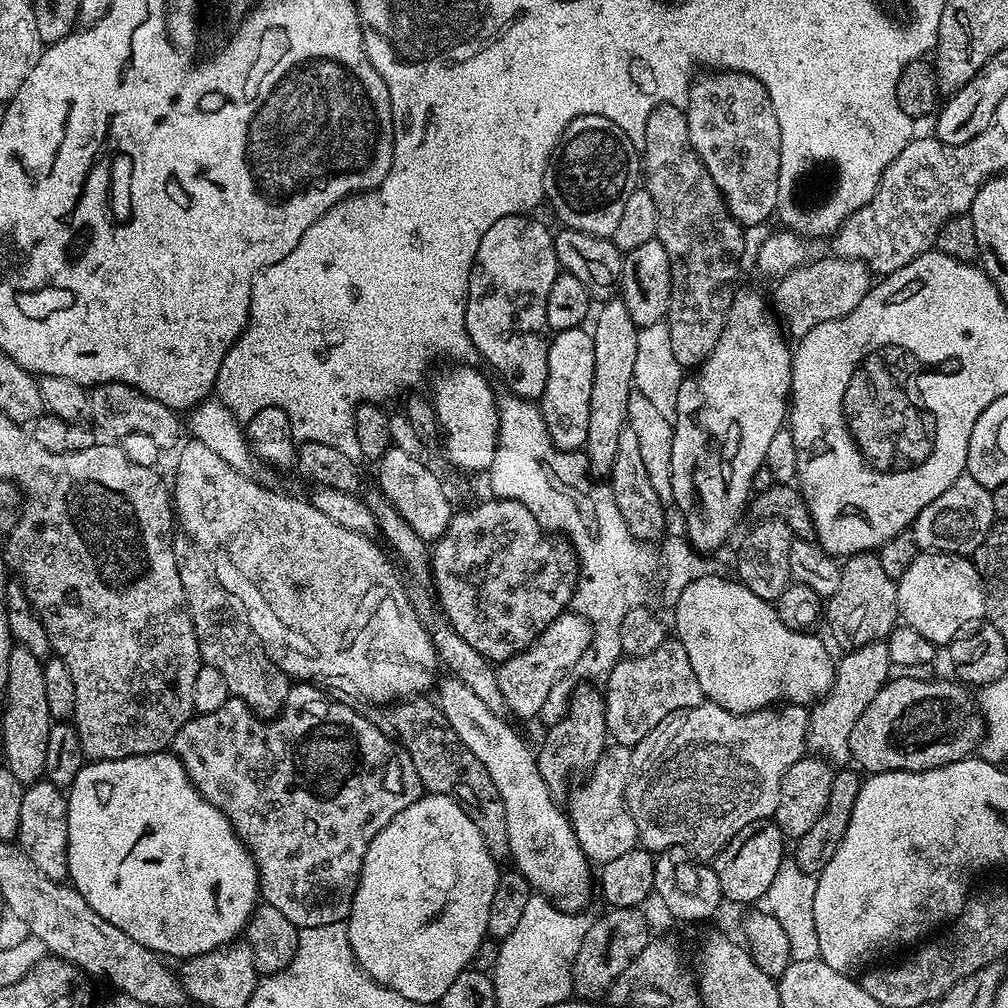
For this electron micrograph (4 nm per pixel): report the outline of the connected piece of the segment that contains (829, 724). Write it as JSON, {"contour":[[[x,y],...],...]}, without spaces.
{"contour":[[[875,640],[861,648],[854,648],[843,653],[844,657],[835,661],[836,677],[830,690],[821,700],[811,705],[808,714],[809,753],[815,754],[822,760],[827,760],[833,766],[844,766],[850,760],[850,730],[858,726],[858,718],[862,718],[862,710],[874,702],[878,690],[888,683],[890,669],[890,650],[887,643]]]}

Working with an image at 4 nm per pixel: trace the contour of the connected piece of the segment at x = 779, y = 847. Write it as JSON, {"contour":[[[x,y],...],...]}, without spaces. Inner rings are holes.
{"contour":[[[771,819],[755,820],[750,826],[742,826],[714,861],[721,897],[736,904],[763,901],[770,890],[770,882],[774,882],[774,874],[778,874],[778,866],[786,859],[784,844],[786,838]]]}

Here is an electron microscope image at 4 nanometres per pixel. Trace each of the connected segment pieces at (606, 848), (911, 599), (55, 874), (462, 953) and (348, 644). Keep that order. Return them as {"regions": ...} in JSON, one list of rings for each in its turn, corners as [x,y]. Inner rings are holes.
{"regions":[[[[613,743],[593,766],[592,771],[587,773],[585,780],[588,781],[580,789],[577,787],[567,801],[569,804],[566,804],[566,811],[572,821],[572,829],[578,838],[580,849],[589,861],[596,863],[597,860],[597,865],[603,866],[621,854],[626,854],[626,850],[637,847],[634,818],[624,800],[631,773],[632,749],[625,744]]],[[[921,552],[906,574],[896,581],[896,614],[910,630],[918,630],[931,644],[947,646],[986,616],[984,583],[975,563],[967,556],[945,552]]],[[[43,778],[27,785],[22,794],[22,810],[16,835],[30,862],[34,862],[34,866],[38,866],[46,878],[57,882],[68,880],[68,798],[65,789]]],[[[421,794],[373,838],[366,850],[366,858],[360,871],[360,881],[356,883],[356,893],[352,896],[352,909],[346,921],[350,946],[356,956],[356,961],[364,969],[364,973],[382,987],[394,990],[414,1002],[422,1002],[426,1006],[435,1005],[444,997],[446,990],[454,986],[454,978],[458,978],[458,974],[462,974],[475,961],[478,946],[488,936],[490,901],[494,898],[494,886],[498,886],[500,874],[498,862],[490,854],[478,826],[470,822],[463,806],[457,800],[451,800],[449,796]]],[[[189,439],[187,443],[179,449],[180,457],[176,460],[176,488],[174,484],[171,489],[174,516],[179,527],[180,524],[184,527],[181,528],[183,535],[189,536],[203,552],[208,553],[212,564],[218,564],[218,570],[222,568],[222,572],[217,575],[222,576],[220,585],[226,590],[231,590],[232,580],[250,580],[254,586],[258,586],[262,590],[262,596],[266,596],[268,604],[280,616],[280,620],[290,624],[294,630],[296,628],[302,630],[302,634],[328,658],[328,662],[332,662],[330,678],[340,678],[341,676],[342,679],[349,680],[370,703],[392,706],[399,701],[427,693],[438,680],[436,647],[432,645],[432,639],[428,637],[424,623],[414,610],[409,589],[404,589],[399,574],[392,569],[391,562],[384,557],[379,546],[375,544],[375,539],[358,534],[354,530],[346,530],[346,526],[338,526],[338,522],[326,518],[326,514],[322,514],[322,510],[318,510],[307,499],[299,500],[296,496],[283,496],[282,493],[275,492],[272,488],[263,488],[262,485],[255,484],[257,481],[253,477],[244,476],[238,470],[234,470],[234,466],[224,462],[214,450],[210,450],[210,446],[194,439]]]]}

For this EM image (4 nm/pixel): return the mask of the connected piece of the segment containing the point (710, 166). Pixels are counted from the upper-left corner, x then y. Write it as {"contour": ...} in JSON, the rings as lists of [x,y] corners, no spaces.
{"contour":[[[708,70],[705,76],[697,75],[688,90],[686,115],[690,142],[705,170],[714,178],[718,190],[728,203],[728,212],[742,226],[760,224],[773,219],[778,202],[778,166],[780,165],[780,127],[778,114],[770,102],[770,94],[758,78],[745,72]]]}

